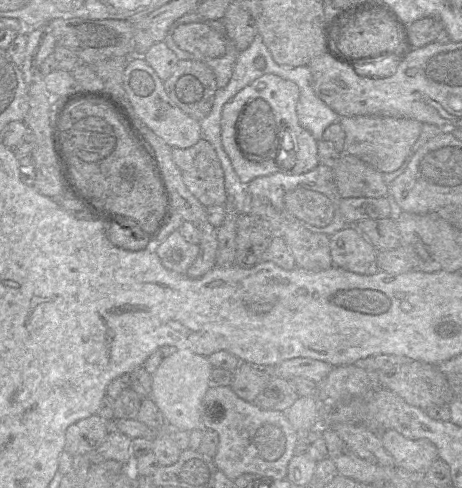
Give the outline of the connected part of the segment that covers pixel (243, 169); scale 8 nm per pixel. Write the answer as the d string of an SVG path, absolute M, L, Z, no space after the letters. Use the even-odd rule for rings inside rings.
M265 74L238 92L222 109L221 139L232 166L244 184L254 179L274 173L296 175L309 172L320 162L318 141L300 123L297 115L297 103L300 97L298 86L274 74ZM285 150L288 158L293 158L293 167L284 167L277 162L277 151Z

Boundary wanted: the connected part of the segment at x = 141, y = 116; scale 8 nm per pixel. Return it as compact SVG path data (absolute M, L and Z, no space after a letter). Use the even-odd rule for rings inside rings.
M131 56L123 74L123 88L135 117L172 148L187 149L202 139L200 121L187 115L170 99L163 81L143 56Z

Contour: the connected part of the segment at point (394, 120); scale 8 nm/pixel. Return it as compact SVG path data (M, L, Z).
M368 115L340 117L339 123L345 132L344 152L358 157L381 173L391 173L400 168L423 126L415 119Z

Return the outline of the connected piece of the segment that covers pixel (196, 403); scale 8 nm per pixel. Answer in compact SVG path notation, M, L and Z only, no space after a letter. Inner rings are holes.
M177 349L162 360L151 374L150 398L160 409L168 427L191 432L202 426L202 405L211 386L213 366L208 357L186 349Z

